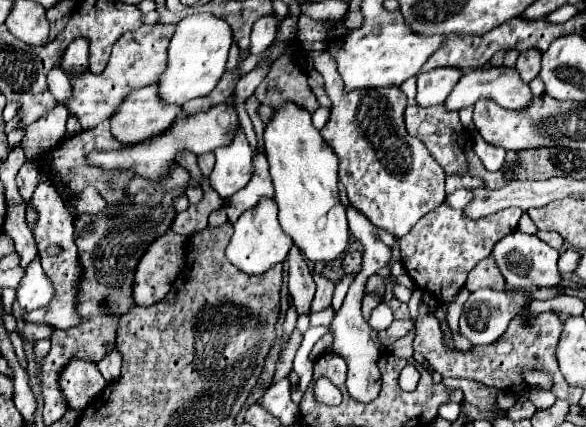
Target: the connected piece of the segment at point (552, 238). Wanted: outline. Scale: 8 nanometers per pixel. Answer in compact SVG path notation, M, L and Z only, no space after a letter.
M538 232L536 236L538 236L540 240L544 240L546 244L550 244L554 250L562 250L564 238L562 238L558 232Z

